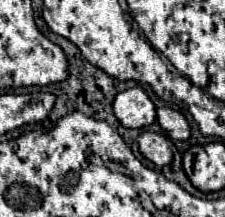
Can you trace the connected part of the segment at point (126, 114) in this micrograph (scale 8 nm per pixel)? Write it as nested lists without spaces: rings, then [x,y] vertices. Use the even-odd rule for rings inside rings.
[[[140,85],[116,95],[114,113],[118,121],[130,129],[142,129],[156,121],[156,107]]]

